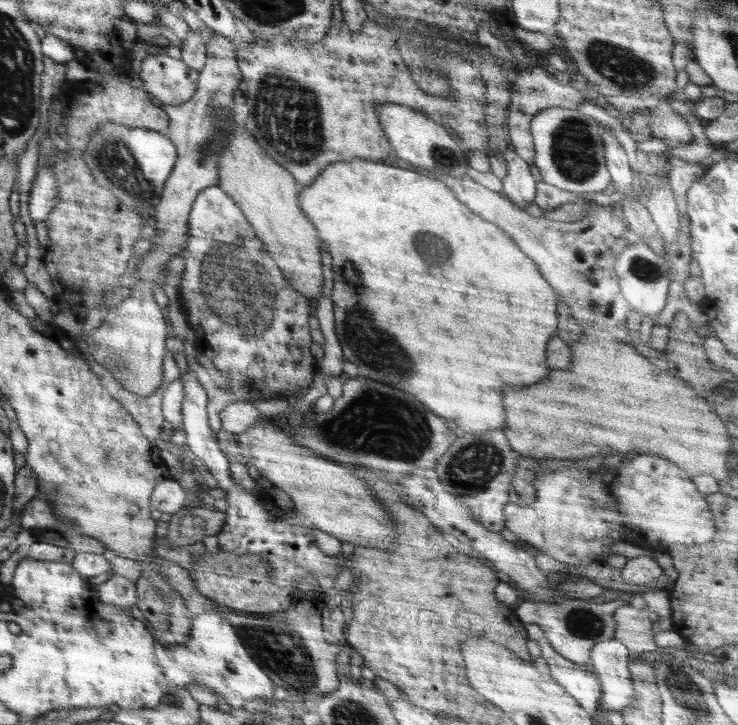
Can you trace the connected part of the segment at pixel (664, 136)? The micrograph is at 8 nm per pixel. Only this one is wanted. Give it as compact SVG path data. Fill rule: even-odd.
M660 99L658 105L648 111L647 120L649 137L664 140L668 146L684 146L693 140L685 116L674 111L667 99Z

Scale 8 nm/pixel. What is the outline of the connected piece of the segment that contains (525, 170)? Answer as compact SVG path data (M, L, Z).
M512 148L506 149L503 155L507 164L507 173L501 179L502 192L518 208L527 209L535 199L537 183L530 171L530 164L522 160Z

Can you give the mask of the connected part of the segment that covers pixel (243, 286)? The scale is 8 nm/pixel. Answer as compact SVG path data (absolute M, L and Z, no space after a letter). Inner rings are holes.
M217 184L209 186L198 193L189 214L188 225L189 237L187 245L180 254L182 258L184 258L186 265L182 273L182 279L180 280L181 289L179 298L188 326L192 326L192 330L194 330L194 334L197 338L195 344L196 350L201 351L202 354L206 355L206 358L210 358L210 362L213 362L214 366L222 371L223 375L234 379L242 387L244 385L260 383L262 388L277 393L286 392L286 394L292 394L296 390L299 392L306 390L313 384L317 367L315 359L312 357L309 349L310 344L313 342L309 329L309 316L313 311L313 302L310 298L299 293L287 281L287 278L283 276L278 265L274 262L274 259L269 255L266 245L256 236L253 226L246 220L238 203L233 198L230 198ZM290 342L294 342L298 348L302 349L302 359L294 361L292 355L290 355L290 349L288 349Z

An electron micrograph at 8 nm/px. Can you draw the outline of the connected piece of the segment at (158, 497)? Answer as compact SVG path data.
M167 477L160 482L151 495L151 509L160 511L165 516L178 513L183 507L190 504L190 499L178 481Z

